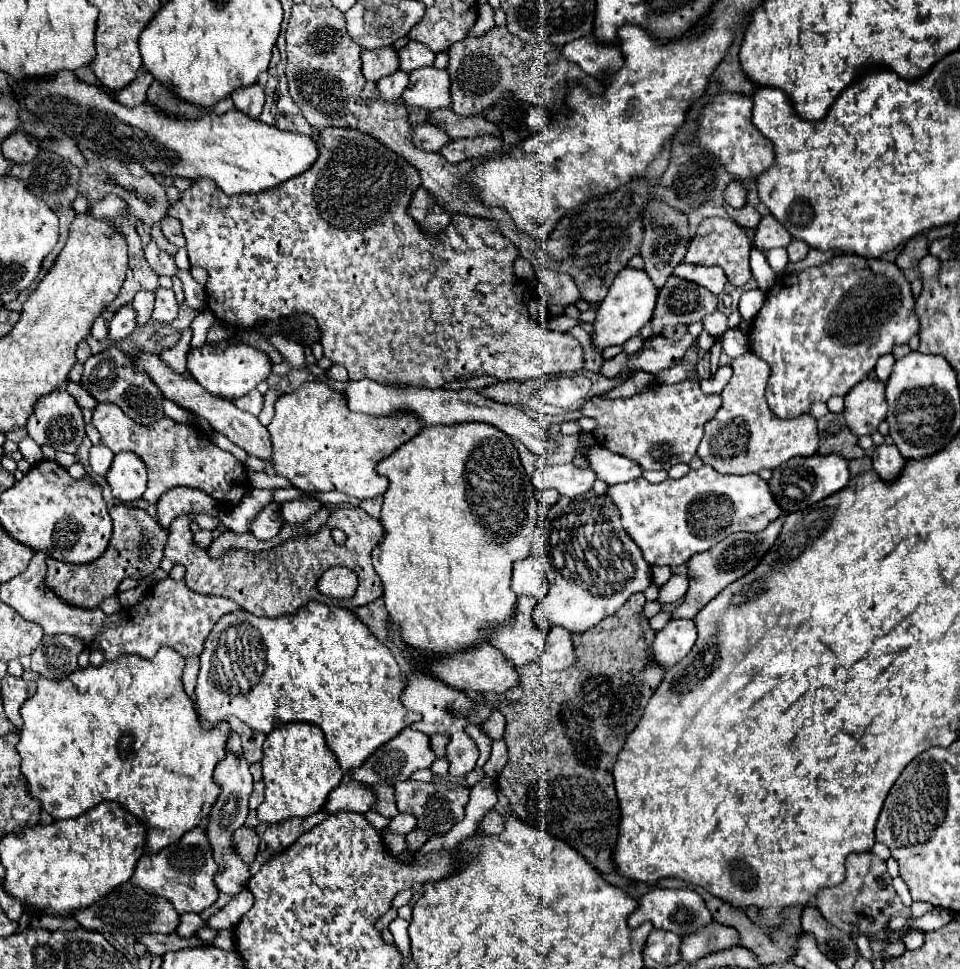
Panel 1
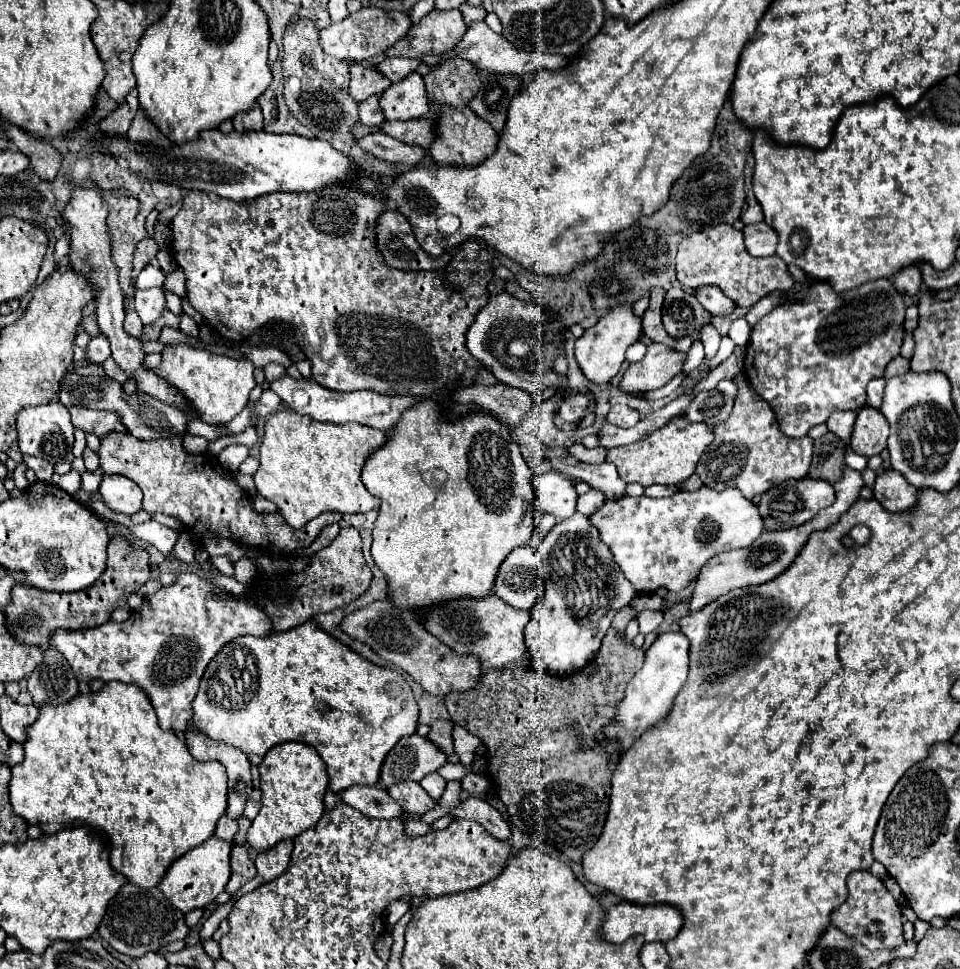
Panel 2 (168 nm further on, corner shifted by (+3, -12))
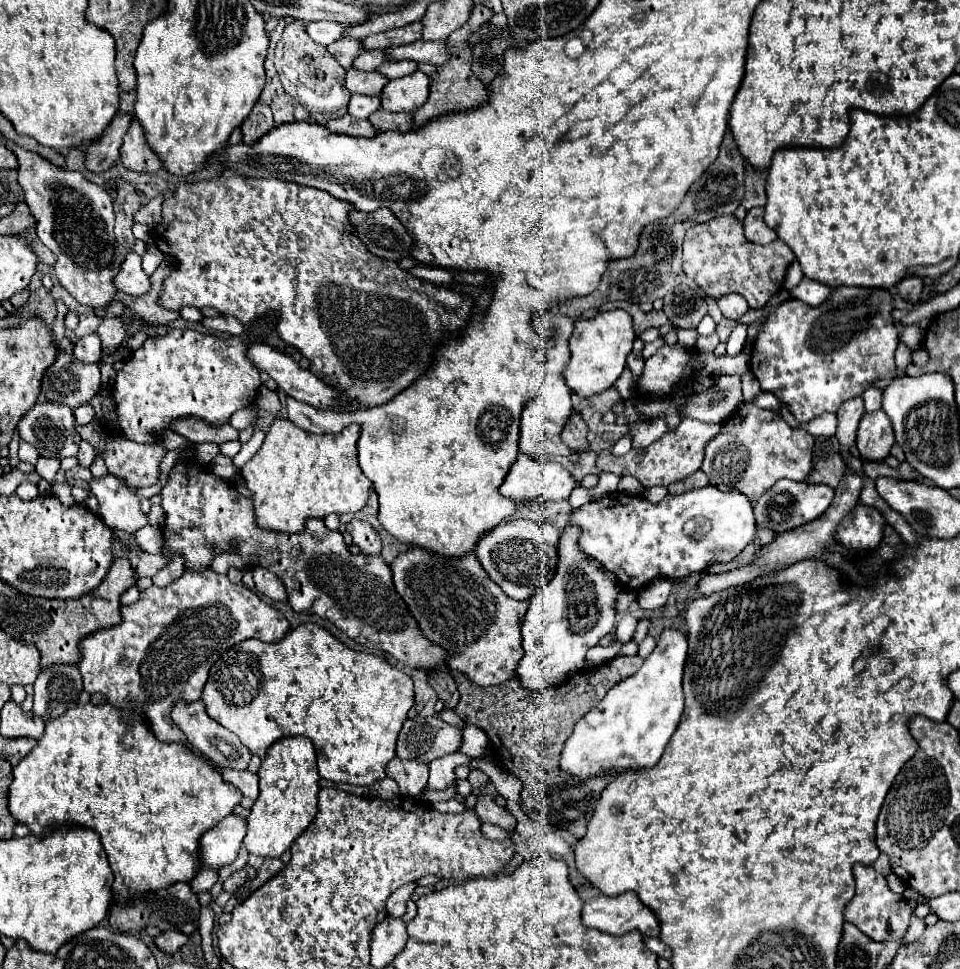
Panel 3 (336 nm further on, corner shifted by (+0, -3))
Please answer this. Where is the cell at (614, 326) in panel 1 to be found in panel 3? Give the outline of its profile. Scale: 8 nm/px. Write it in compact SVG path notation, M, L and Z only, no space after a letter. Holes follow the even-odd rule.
M612 309L606 313L598 313L592 319L576 321L574 333L570 337L570 365L566 367L566 385L580 393L582 397L592 397L608 387L620 377L626 367L626 357L632 351L632 343L636 339L632 317L624 309Z

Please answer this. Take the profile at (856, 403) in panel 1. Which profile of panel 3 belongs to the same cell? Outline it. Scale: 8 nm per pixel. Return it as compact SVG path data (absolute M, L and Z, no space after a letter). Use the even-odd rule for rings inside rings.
M882 409L864 413L856 437L856 447L862 459L882 461L890 453L892 445L894 445L894 433L886 413Z

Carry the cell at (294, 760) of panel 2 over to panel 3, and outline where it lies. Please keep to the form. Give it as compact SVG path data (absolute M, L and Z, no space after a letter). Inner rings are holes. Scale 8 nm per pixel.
M284 737L276 741L258 771L260 795L254 801L248 817L248 833L244 847L262 857L278 857L290 849L292 841L314 821L318 813L318 791L320 775L316 769L316 751L308 737Z

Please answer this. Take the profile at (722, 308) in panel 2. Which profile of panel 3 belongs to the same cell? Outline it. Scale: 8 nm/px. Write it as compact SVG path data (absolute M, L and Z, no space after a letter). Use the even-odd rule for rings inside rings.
M728 293L728 295L718 297L718 307L720 307L720 311L722 311L724 317L736 319L736 321L738 321L740 315L748 309L746 299L744 299L742 295L738 295L738 293Z

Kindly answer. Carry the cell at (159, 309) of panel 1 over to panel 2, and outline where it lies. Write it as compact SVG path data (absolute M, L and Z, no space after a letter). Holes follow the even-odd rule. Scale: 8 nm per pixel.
M161 288L135 290L133 306L135 306L135 312L139 314L141 322L151 324L161 316L161 312L165 308L165 294L163 294Z

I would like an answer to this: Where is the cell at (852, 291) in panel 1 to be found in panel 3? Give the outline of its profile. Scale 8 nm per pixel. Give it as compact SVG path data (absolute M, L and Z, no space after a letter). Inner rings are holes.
M864 289L864 309L860 309L858 319L832 319L830 299L826 299L818 307L810 307L798 299L784 301L764 323L762 331L758 331L756 341L752 345L750 371L760 381L762 391L774 393L782 399L798 423L808 423L822 413L836 413L838 407L864 393L876 379L894 373L894 351L900 343L898 329L894 325L894 297L888 289Z

